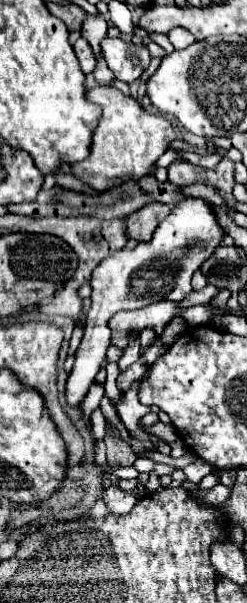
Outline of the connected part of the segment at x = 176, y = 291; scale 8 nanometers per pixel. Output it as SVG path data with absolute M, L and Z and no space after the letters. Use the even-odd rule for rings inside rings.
M183 199L183 203L177 203L171 213L161 221L161 225L155 229L151 241L139 241L133 249L121 249L115 251L115 255L109 255L103 259L91 277L93 295L91 295L91 307L85 319L85 335L75 355L73 371L67 379L67 403L71 407L77 407L83 397L87 395L89 385L95 381L95 375L101 369L101 363L105 361L105 353L111 345L111 329L109 319L117 311L131 311L141 309L151 303L157 303L161 299L179 301L185 295L191 293L191 275L193 273L167 273L165 267L175 265L191 265L201 269L201 265L213 255L215 247L221 245L223 229L219 227L219 221L215 219L215 211L205 199ZM165 283L171 283L171 289L165 287Z

